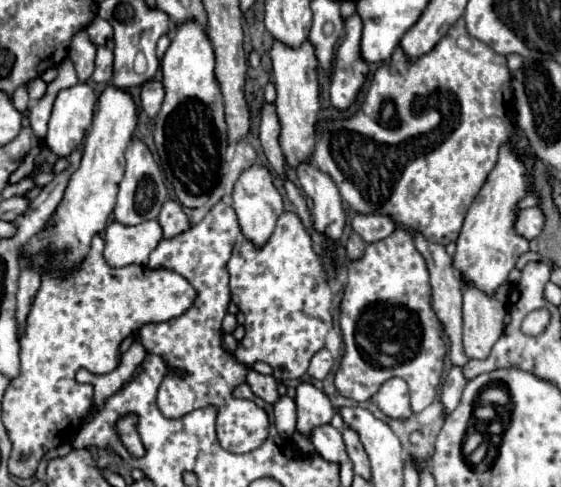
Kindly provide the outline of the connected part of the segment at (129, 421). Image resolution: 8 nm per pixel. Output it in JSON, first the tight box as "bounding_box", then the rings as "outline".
{"bounding_box":[117,413,145,457],"outline":[[[127,413],[123,417],[117,419],[117,435],[121,439],[121,443],[125,445],[125,449],[131,453],[131,457],[143,457],[145,455],[145,447],[139,439],[139,433],[137,433],[137,415],[133,413]]]}

